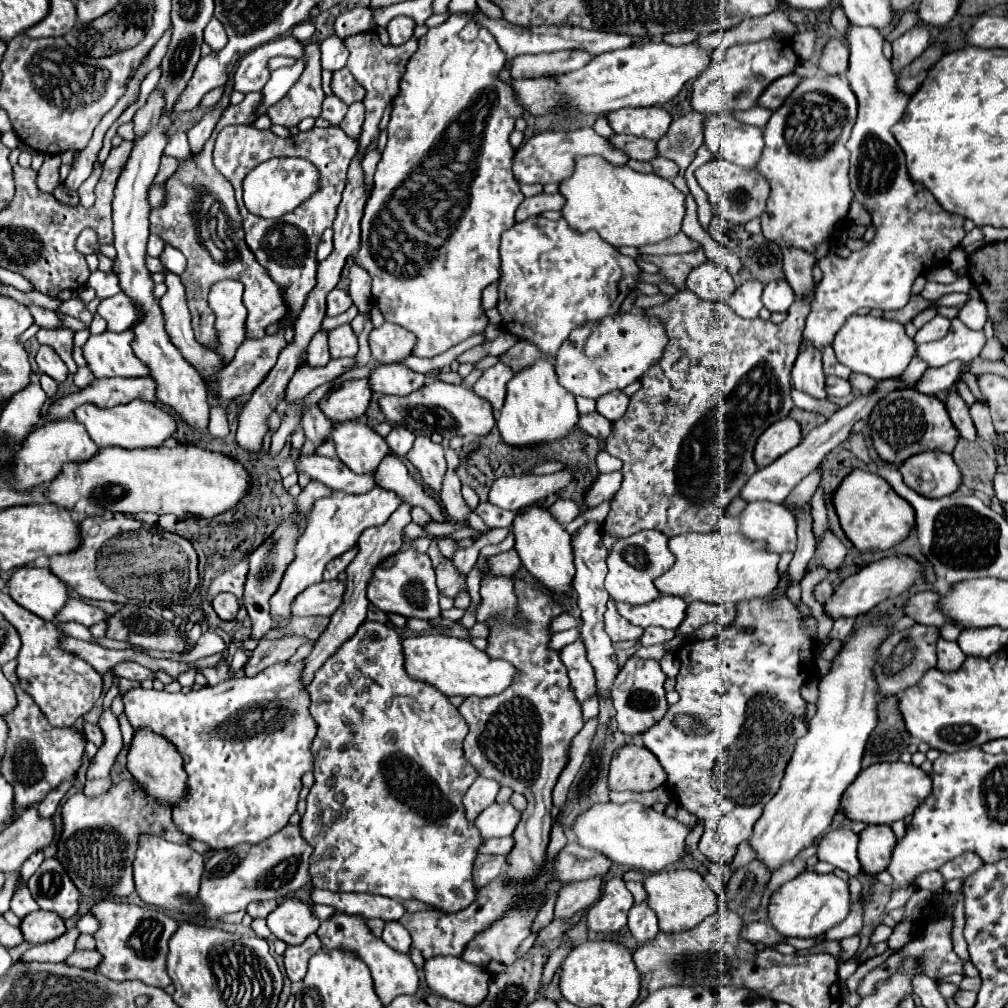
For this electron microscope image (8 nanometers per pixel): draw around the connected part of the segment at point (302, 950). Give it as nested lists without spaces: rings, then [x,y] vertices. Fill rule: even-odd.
[[[310,934],[300,946],[288,946],[284,952],[284,966],[290,982],[300,982],[306,976],[308,960],[320,950],[320,938],[316,934]]]

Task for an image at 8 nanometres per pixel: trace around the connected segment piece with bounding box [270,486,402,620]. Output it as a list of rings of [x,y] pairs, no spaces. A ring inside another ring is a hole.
[[[375,486],[366,494],[350,495],[344,492],[332,492],[330,496],[318,498],[312,506],[312,510],[306,516],[306,530],[302,534],[302,538],[296,544],[296,558],[292,560],[292,564],[288,564],[284,578],[280,582],[280,588],[276,590],[276,594],[270,600],[272,606],[272,618],[290,618],[290,604],[292,600],[310,584],[316,584],[322,580],[322,570],[324,566],[334,560],[336,556],[340,556],[342,552],[350,550],[352,546],[356,546],[356,540],[360,538],[360,534],[370,528],[370,526],[378,526],[384,524],[390,514],[402,504],[402,500],[389,490],[384,490],[379,486]]]

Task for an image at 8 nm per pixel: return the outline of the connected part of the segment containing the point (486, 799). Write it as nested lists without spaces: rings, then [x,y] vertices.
[[[478,778],[476,784],[472,784],[464,796],[464,808],[466,808],[466,818],[470,822],[476,820],[476,816],[480,816],[480,812],[484,808],[488,808],[490,804],[494,804],[496,794],[500,790],[500,784],[496,780],[488,780],[488,778]]]

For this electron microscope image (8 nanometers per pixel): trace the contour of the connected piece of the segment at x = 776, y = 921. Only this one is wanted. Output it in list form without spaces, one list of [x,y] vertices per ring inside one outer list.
[[[804,870],[796,878],[782,884],[768,902],[770,924],[784,936],[790,938],[816,938],[824,934],[834,924],[848,916],[850,894],[848,884],[834,874],[818,874],[814,870]]]

